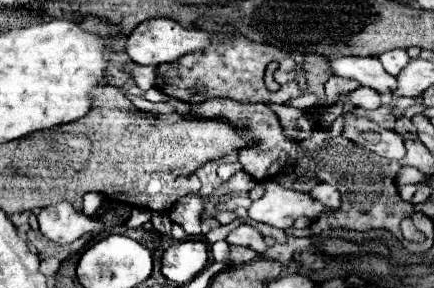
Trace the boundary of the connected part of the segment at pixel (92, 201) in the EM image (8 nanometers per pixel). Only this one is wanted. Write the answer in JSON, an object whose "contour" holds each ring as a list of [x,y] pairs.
{"contour":[[[89,193],[89,195],[85,195],[83,213],[89,215],[89,217],[93,217],[93,215],[99,211],[99,207],[101,207],[101,199],[103,199],[103,197],[99,197],[97,193]]]}

